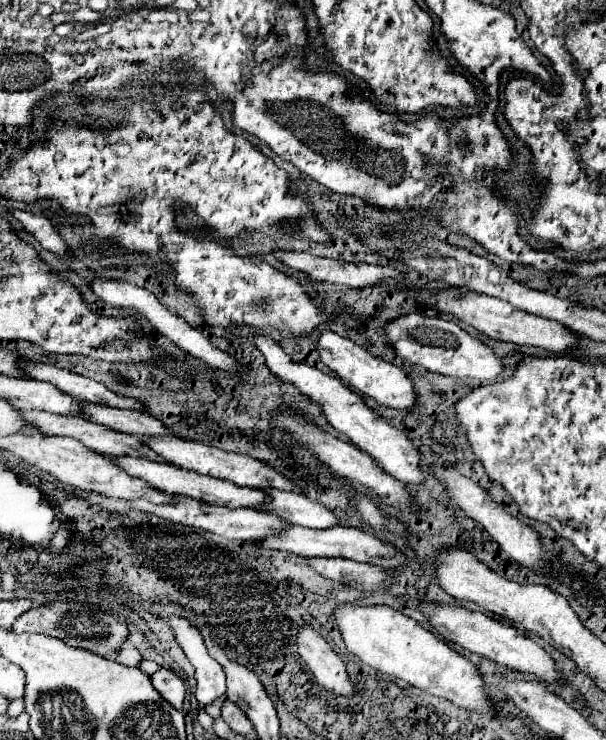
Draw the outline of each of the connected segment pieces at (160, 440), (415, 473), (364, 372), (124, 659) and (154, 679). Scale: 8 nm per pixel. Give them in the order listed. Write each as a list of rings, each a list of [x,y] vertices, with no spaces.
[[[141,436],[143,444],[155,452],[159,458],[167,460],[169,464],[175,464],[185,470],[193,470],[197,474],[213,476],[219,480],[229,480],[237,486],[249,486],[249,488],[279,488],[279,490],[297,490],[287,478],[283,478],[279,472],[273,468],[267,468],[267,464],[259,464],[259,460],[251,456],[239,456],[235,452],[219,452],[217,448],[205,446],[201,442],[191,442],[185,438],[175,438],[175,436]]]
[[[255,336],[255,348],[265,356],[265,364],[267,368],[281,378],[283,382],[293,384],[301,394],[305,394],[309,400],[313,400],[315,404],[319,404],[327,416],[327,422],[341,434],[345,434],[357,448],[361,448],[363,452],[367,452],[369,456],[373,456],[383,470],[387,470],[393,478],[401,480],[401,482],[409,482],[409,484],[419,484],[423,482],[423,472],[419,470],[419,452],[417,448],[411,444],[411,440],[407,440],[405,432],[393,428],[391,424],[387,424],[383,418],[379,418],[377,414],[373,414],[371,408],[365,406],[363,398],[357,396],[355,392],[351,392],[339,378],[323,374],[321,370],[317,370],[315,366],[309,366],[305,362],[293,362],[283,348],[269,336]]]
[[[323,330],[317,340],[317,352],[321,356],[321,362],[325,366],[329,366],[355,392],[375,398],[379,404],[385,404],[391,408],[411,408],[413,406],[415,392],[413,392],[413,384],[407,378],[407,374],[401,368],[369,354],[365,348],[357,346],[353,340],[343,338],[331,330]]]
[[[121,646],[121,650],[117,652],[117,660],[121,664],[127,664],[127,666],[137,666],[139,660],[141,660],[141,654],[133,646]]]
[[[159,668],[155,674],[151,674],[151,684],[155,686],[155,690],[173,706],[173,708],[181,708],[179,698],[185,698],[185,682],[167,668]]]

